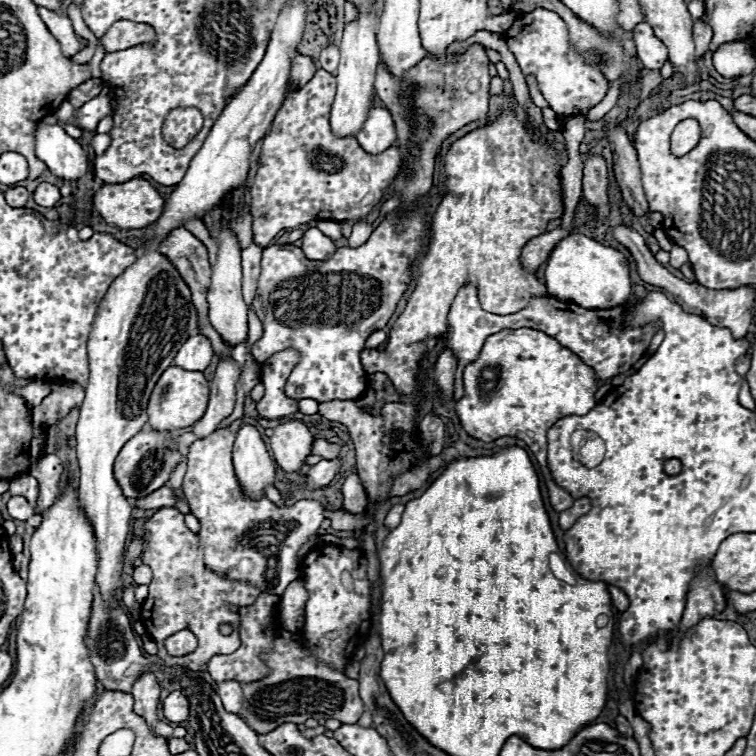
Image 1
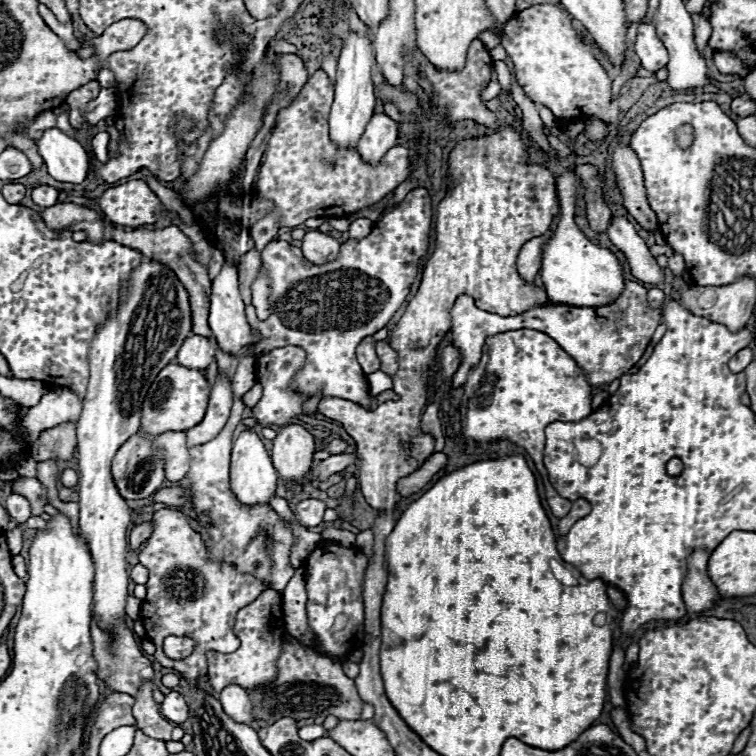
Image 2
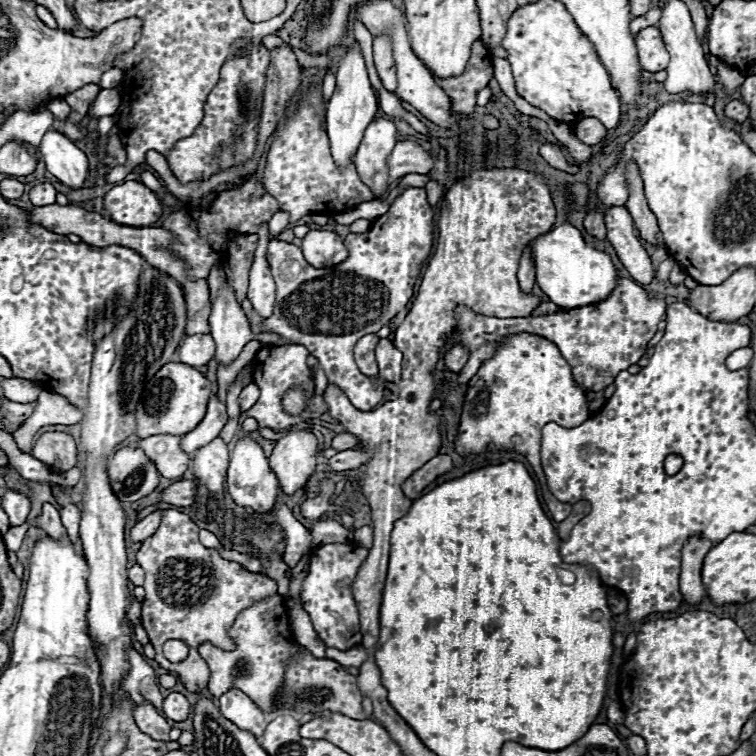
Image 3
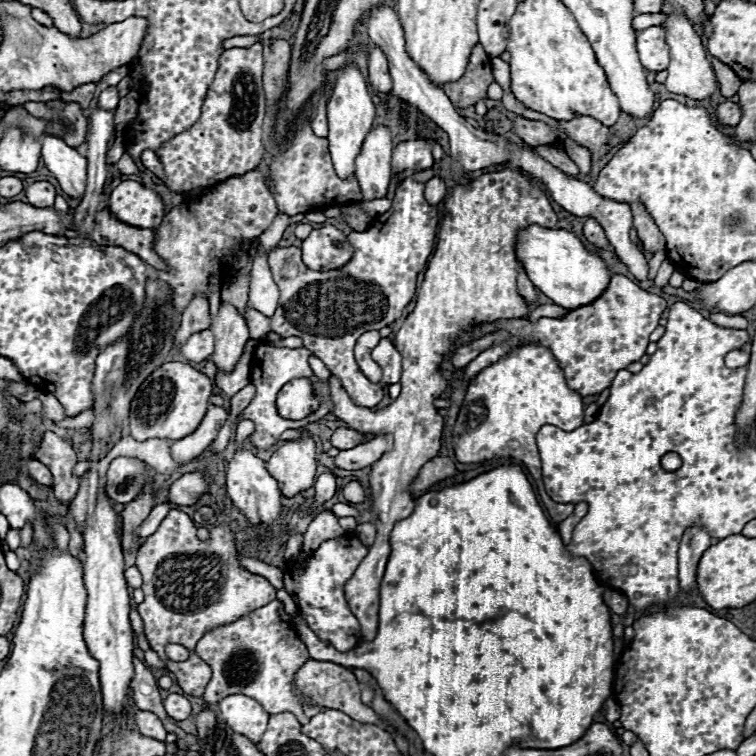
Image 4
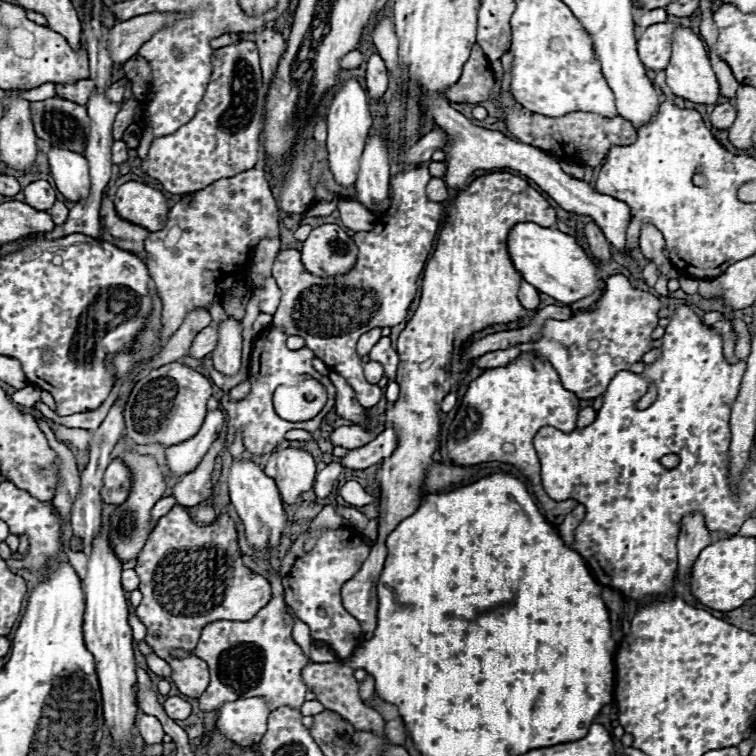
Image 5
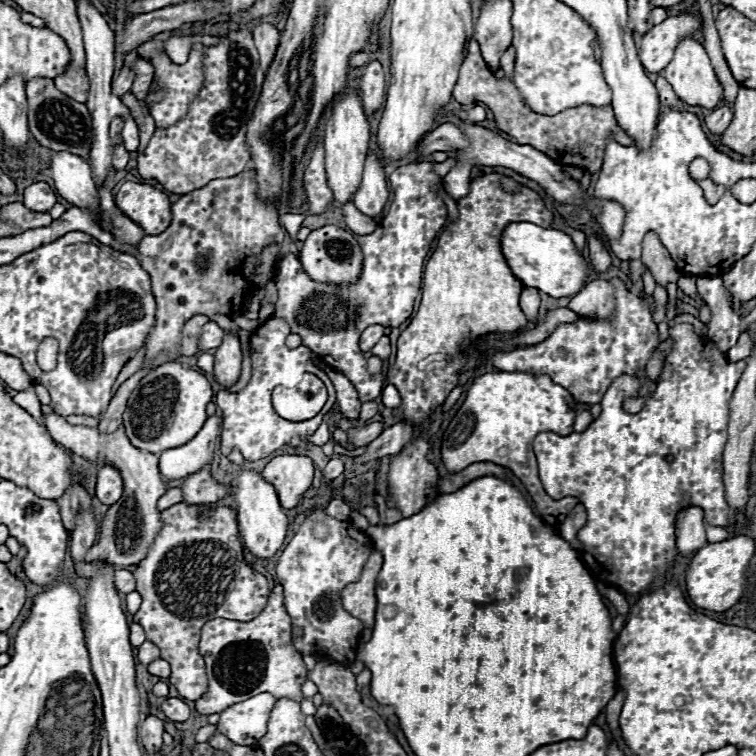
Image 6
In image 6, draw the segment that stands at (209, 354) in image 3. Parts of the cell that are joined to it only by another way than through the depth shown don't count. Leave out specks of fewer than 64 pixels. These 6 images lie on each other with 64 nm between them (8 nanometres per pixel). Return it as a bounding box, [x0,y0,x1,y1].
[198,322,224,354]

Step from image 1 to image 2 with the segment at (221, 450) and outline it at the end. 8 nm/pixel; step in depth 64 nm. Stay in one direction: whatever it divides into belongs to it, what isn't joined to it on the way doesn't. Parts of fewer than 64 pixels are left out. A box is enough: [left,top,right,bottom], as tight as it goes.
[186,395,326,592]

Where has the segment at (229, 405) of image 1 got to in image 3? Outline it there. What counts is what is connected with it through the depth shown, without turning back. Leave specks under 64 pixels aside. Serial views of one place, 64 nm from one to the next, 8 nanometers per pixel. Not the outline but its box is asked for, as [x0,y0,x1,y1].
[180,394,228,454]

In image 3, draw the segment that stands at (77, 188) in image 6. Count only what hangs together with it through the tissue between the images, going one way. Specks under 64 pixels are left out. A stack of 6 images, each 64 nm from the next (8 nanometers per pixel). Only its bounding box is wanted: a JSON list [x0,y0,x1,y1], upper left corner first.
[38,130,88,188]

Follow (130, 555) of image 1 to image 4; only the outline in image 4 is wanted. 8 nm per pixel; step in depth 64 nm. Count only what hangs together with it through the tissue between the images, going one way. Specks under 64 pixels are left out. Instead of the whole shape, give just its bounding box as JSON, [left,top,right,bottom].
[136,502,172,538]

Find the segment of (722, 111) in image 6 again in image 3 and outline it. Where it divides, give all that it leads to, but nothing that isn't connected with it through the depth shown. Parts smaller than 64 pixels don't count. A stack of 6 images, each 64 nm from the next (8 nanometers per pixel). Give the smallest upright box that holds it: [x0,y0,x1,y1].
[726,100,750,122]

